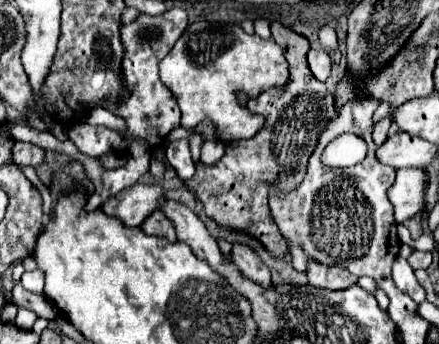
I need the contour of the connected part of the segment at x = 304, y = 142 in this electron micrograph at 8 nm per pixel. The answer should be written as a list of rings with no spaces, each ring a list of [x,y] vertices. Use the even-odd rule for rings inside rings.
[[[272,22],[272,38],[284,50],[288,62],[288,84],[282,88],[270,88],[260,96],[248,102],[248,110],[252,114],[264,116],[264,126],[256,136],[238,142],[224,142],[224,156],[214,164],[198,170],[194,178],[186,180],[186,188],[204,204],[204,212],[218,226],[226,230],[244,232],[258,242],[274,256],[288,260],[286,238],[282,236],[278,224],[274,222],[268,206],[268,188],[278,186],[288,192],[294,190],[300,180],[306,176],[308,158],[312,156],[320,132],[338,118],[340,110],[334,104],[334,96],[328,92],[326,84],[318,82],[308,68],[306,52],[310,50],[308,40],[290,28]]]

